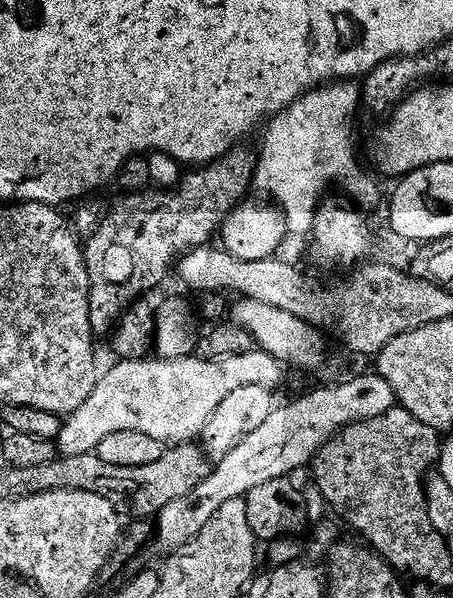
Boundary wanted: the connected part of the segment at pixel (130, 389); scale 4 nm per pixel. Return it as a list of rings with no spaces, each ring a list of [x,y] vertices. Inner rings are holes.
[[[254,351],[247,355],[227,355],[223,359],[207,361],[200,355],[163,361],[160,359],[146,359],[144,361],[118,360],[109,370],[102,372],[97,378],[95,391],[87,395],[87,403],[75,412],[64,418],[61,430],[56,439],[57,452],[62,457],[71,455],[87,455],[99,447],[107,435],[115,435],[123,431],[142,433],[151,439],[164,443],[166,446],[184,445],[193,443],[200,438],[202,431],[207,427],[207,419],[215,415],[215,407],[227,399],[227,395],[239,391],[239,387],[263,387],[276,390],[276,385],[281,381],[283,366],[271,355]]]

